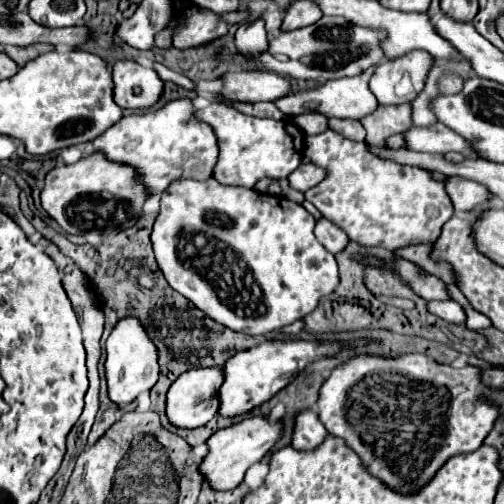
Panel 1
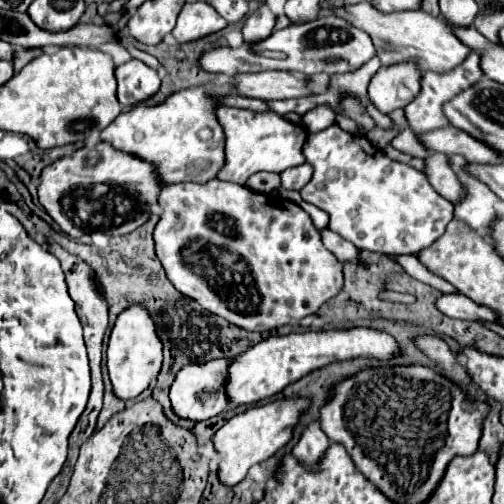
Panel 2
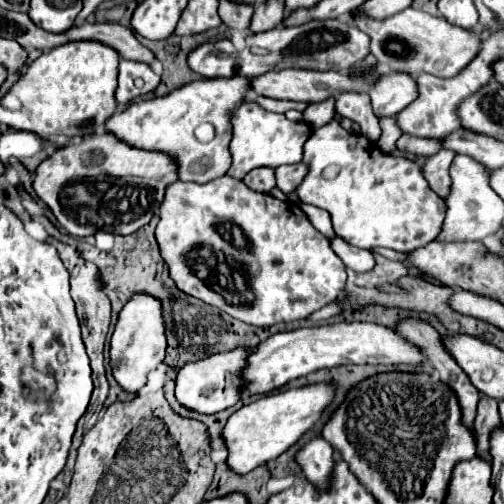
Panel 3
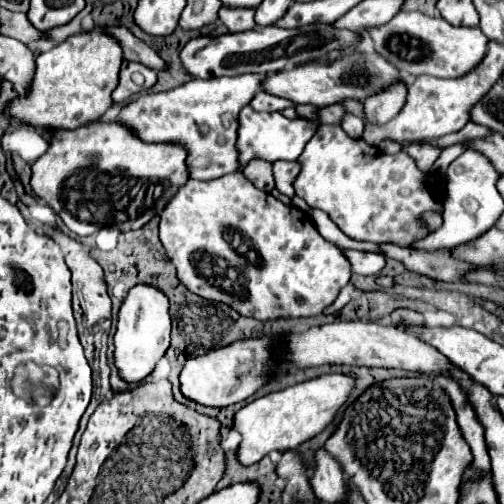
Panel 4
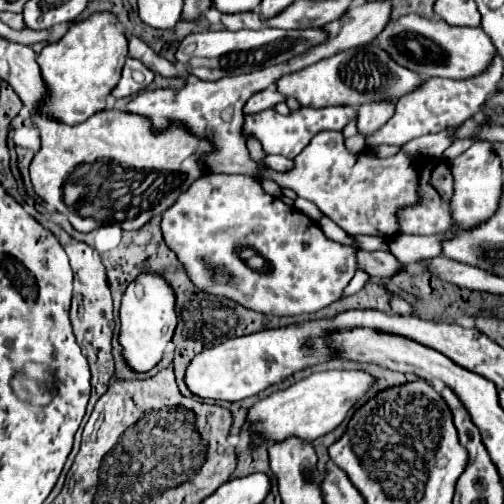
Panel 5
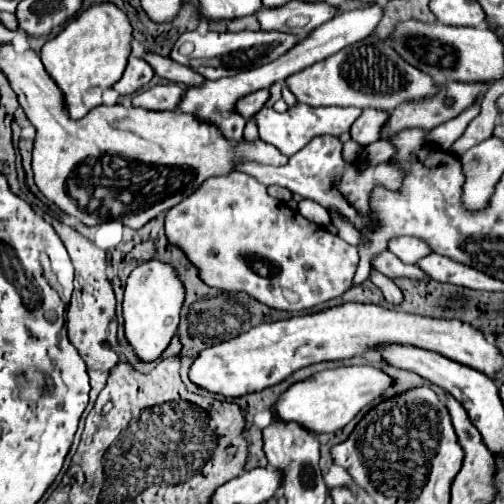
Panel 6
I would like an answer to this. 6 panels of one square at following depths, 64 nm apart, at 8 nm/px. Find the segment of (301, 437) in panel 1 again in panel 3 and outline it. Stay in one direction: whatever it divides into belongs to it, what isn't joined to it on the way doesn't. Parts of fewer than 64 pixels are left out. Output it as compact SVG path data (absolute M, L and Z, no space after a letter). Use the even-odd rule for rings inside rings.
M314 436L296 452L296 462L300 464L304 476L322 490L328 486L332 474L332 452L332 446L322 436Z

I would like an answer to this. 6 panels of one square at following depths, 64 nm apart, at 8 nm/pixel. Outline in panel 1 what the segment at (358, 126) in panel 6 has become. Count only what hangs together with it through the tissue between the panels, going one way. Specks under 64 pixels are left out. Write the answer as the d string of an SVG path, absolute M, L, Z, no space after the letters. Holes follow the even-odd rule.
M412 50L408 56L382 62L370 80L370 90L376 94L378 104L404 104L412 102L424 88L434 60L428 52Z

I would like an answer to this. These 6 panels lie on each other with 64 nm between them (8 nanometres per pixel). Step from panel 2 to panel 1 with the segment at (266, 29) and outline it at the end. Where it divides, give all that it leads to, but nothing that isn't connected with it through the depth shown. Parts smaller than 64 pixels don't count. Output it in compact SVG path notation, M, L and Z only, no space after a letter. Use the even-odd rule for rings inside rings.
M254 20L242 24L234 36L234 44L238 52L244 52L244 56L256 56L256 52L264 52L264 48L268 48L264 22Z

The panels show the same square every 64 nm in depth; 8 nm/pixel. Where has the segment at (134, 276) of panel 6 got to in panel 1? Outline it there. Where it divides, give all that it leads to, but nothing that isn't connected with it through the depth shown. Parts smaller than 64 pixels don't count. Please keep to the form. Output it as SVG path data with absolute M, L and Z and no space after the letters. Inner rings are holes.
M124 318L116 324L112 334L106 340L106 382L108 382L108 398L118 404L130 404L136 400L140 392L148 392L158 380L158 358L156 346L150 342L146 330L136 318Z

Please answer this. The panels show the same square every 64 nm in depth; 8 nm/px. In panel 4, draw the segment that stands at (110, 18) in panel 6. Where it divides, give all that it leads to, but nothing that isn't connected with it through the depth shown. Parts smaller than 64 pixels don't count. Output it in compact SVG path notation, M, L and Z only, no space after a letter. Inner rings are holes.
M102 30L78 32L36 58L36 72L32 76L32 86L28 88L28 92L18 94L16 100L10 100L4 112L10 118L18 118L22 124L40 126L44 130L76 130L80 126L88 126L100 120L104 112L112 106L112 92L118 86L118 72L122 60L124 60L122 48L112 36L106 36Z

